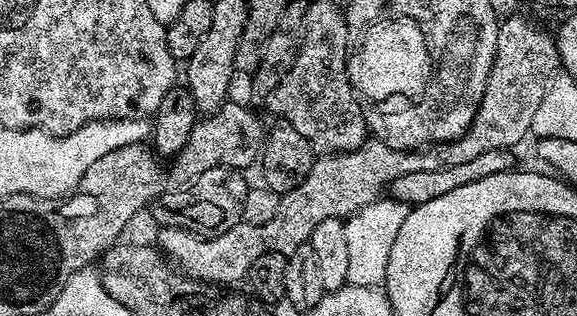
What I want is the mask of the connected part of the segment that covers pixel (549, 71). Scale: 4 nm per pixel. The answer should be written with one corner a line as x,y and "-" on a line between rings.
509,17
506,21
504,18
499,24
495,59
485,94
479,103
475,119
462,137
442,144
436,151
392,149
390,145
382,141
366,139
358,149
352,149
350,153
318,156
314,160
307,179
303,179
303,183
299,183
299,187
295,187
290,193
284,194
280,211
275,215
275,219
271,219
265,225
242,223
216,235
192,233
179,227
164,227
160,230
161,234
155,238
156,244
172,264
180,267
198,282
214,281
217,285
229,285
232,281
239,280
240,277
242,280
248,274
251,263
259,259
259,255
264,253
292,255
300,245
308,242
311,231
315,231
315,227
319,227
323,219
335,219
336,217
347,219
353,213
358,213
360,209
367,207
367,203
378,200
388,190
389,184
399,179
399,175
411,175
411,171
431,171
440,164
467,163
468,160
483,155
483,151
492,149
512,150
513,145
519,144
524,137
530,136
531,119
535,119
535,111
543,99
543,91
547,91
547,83
553,74
558,72
558,69
557,42
550,30
548,33
547,30
540,29
529,17

